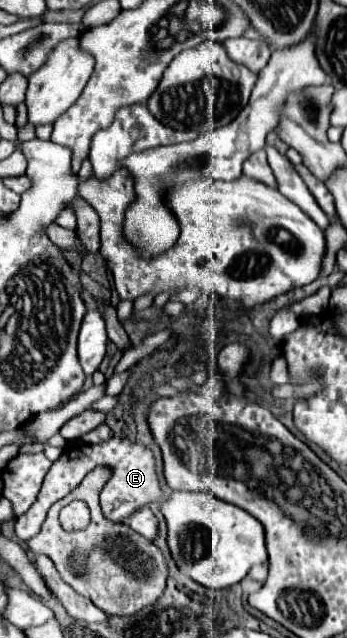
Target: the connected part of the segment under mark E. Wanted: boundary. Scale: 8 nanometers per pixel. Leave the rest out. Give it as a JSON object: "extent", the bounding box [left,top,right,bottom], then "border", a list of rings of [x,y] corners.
{"extent":[16,437,164,541],"border":[[[112,437],[110,441],[98,443],[98,445],[72,443],[64,449],[60,459],[54,461],[54,465],[50,467],[50,471],[48,471],[48,475],[42,483],[40,495],[36,497],[30,511],[16,519],[16,535],[22,541],[32,539],[32,535],[36,535],[40,531],[40,527],[44,523],[44,517],[46,517],[48,509],[52,507],[52,503],[66,497],[74,487],[78,487],[80,481],[86,477],[86,473],[92,471],[96,465],[110,465],[112,471],[114,471],[112,479],[104,485],[104,489],[100,493],[102,513],[110,521],[122,523],[124,519],[128,519],[128,515],[136,513],[140,507],[146,507],[150,503],[160,503],[164,499],[162,487],[160,487],[160,481],[158,481],[158,473],[156,473],[156,463],[154,463],[152,449],[148,449],[144,445],[138,445],[138,443],[130,443],[128,439],[120,439],[120,437]]]}

